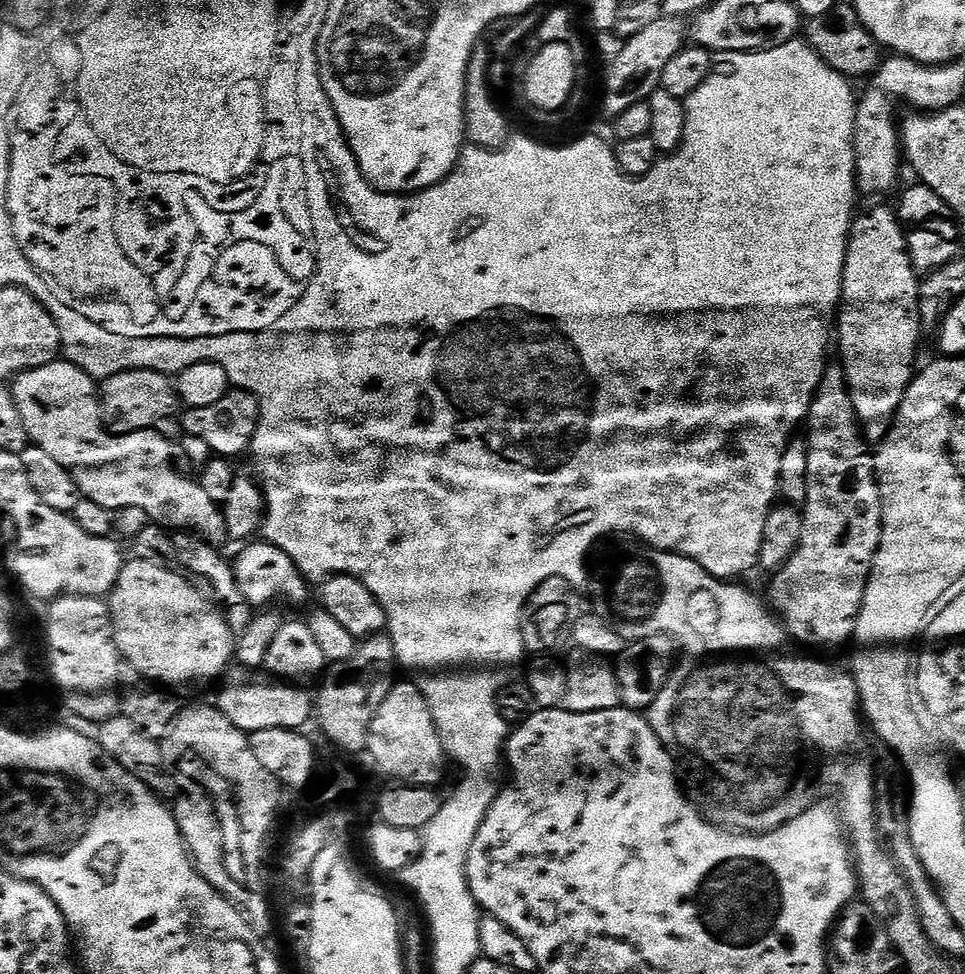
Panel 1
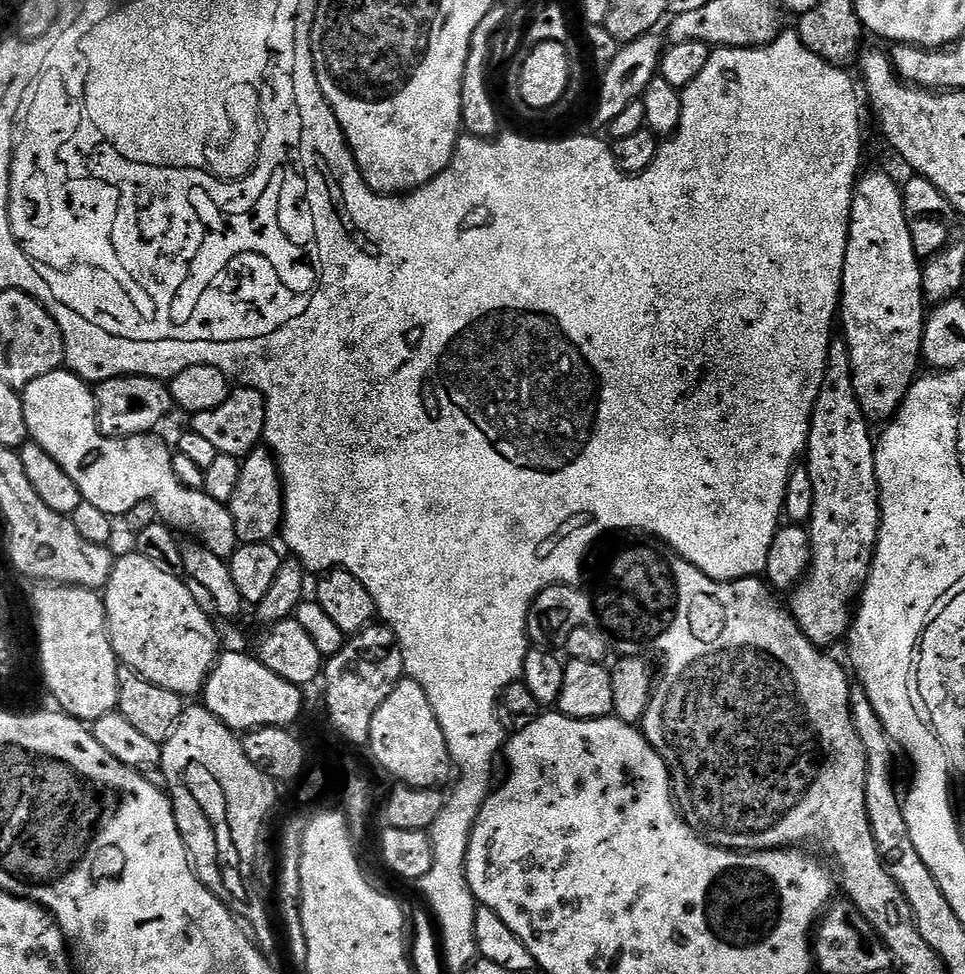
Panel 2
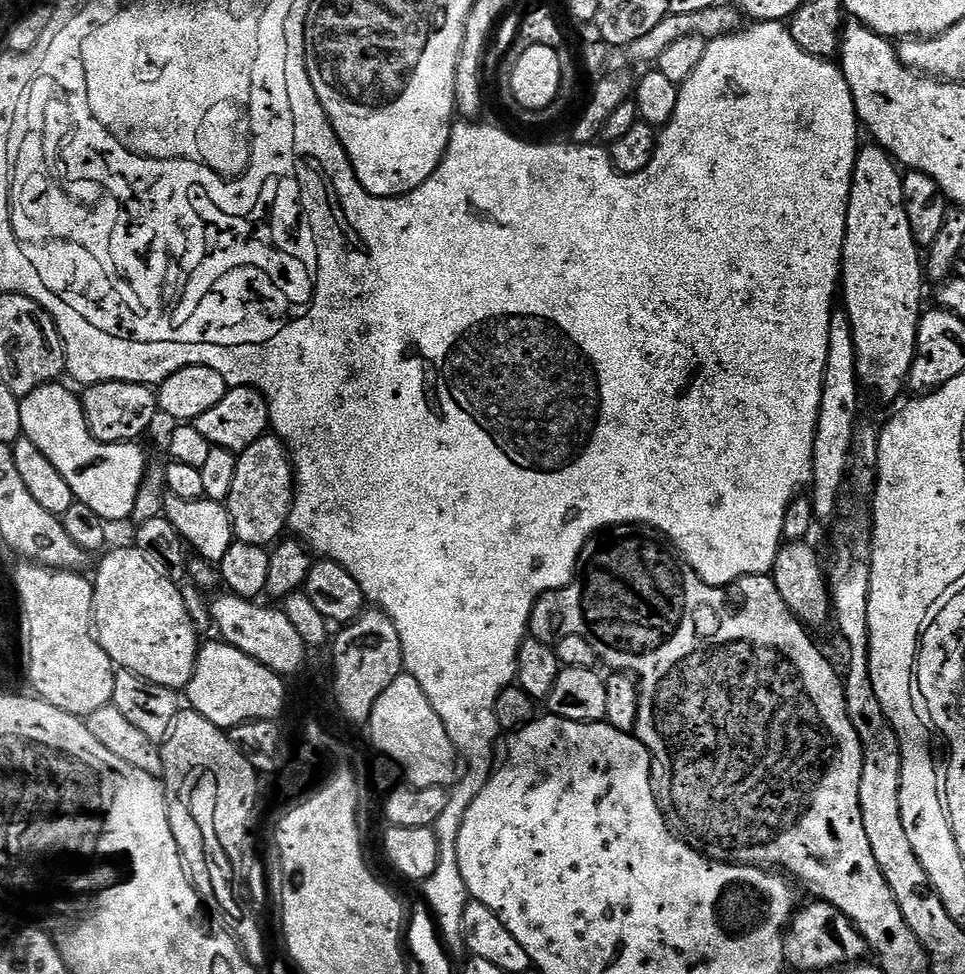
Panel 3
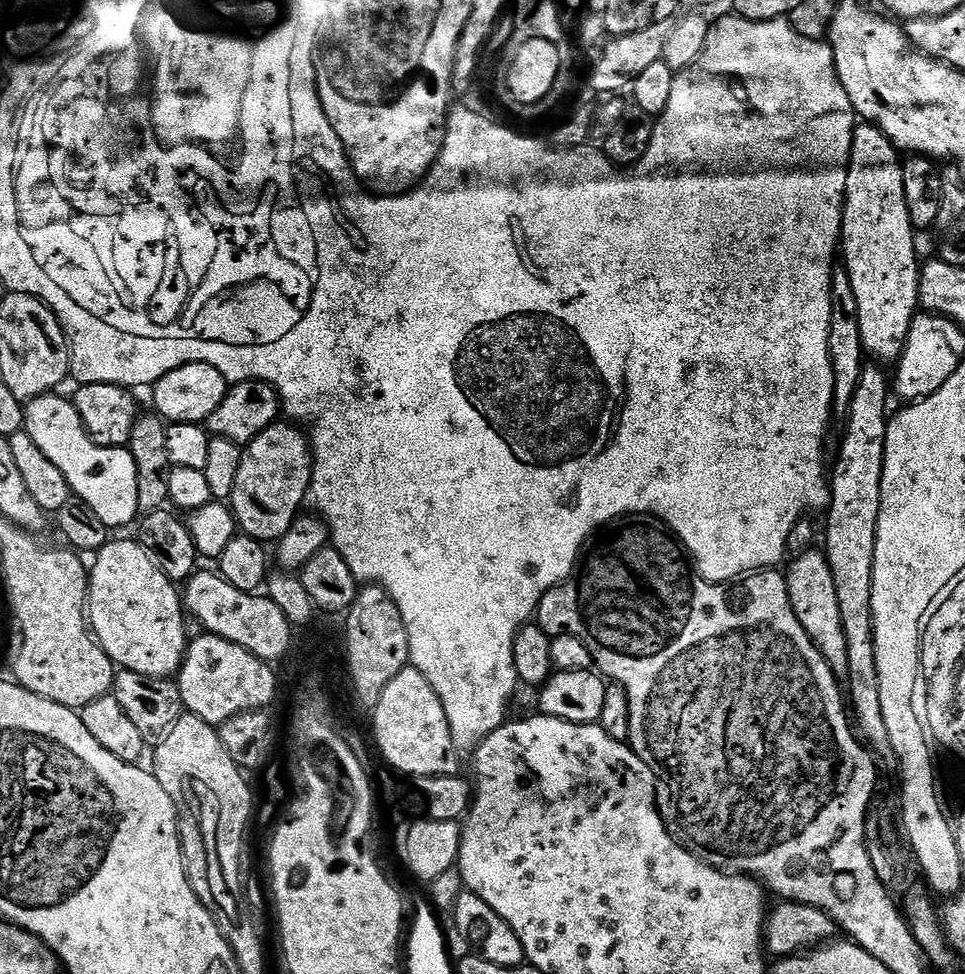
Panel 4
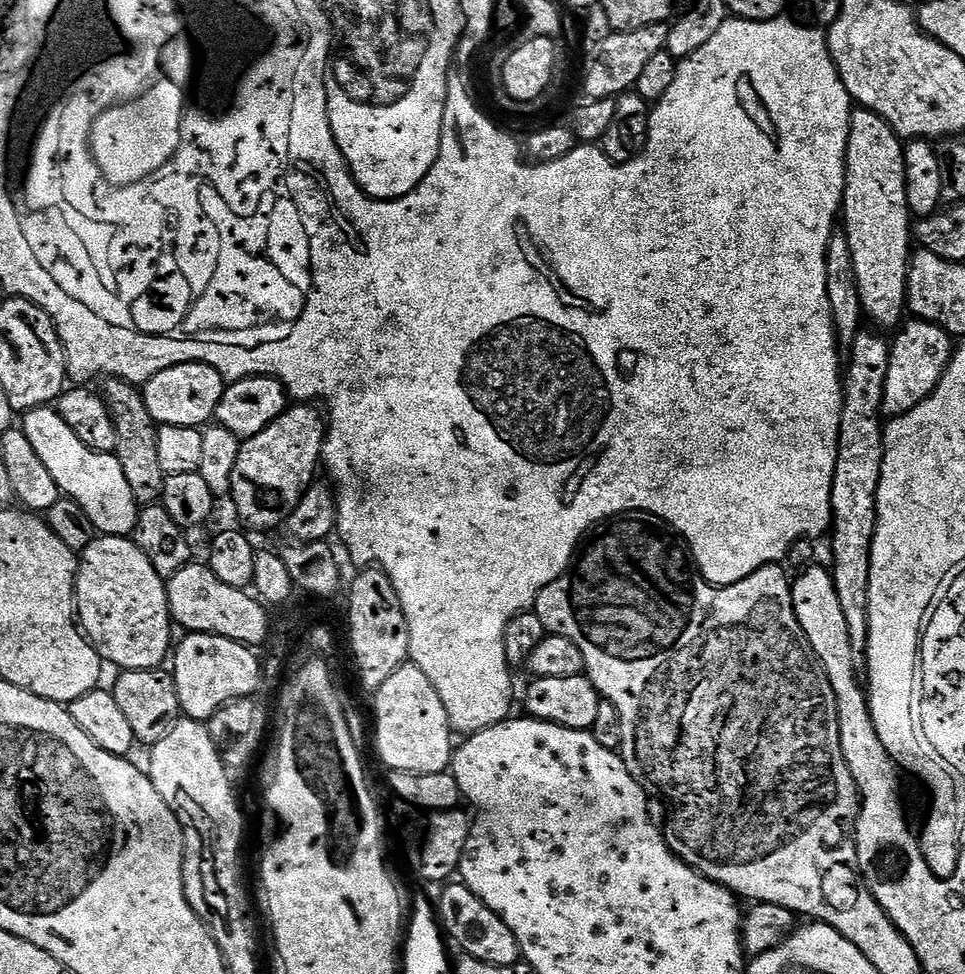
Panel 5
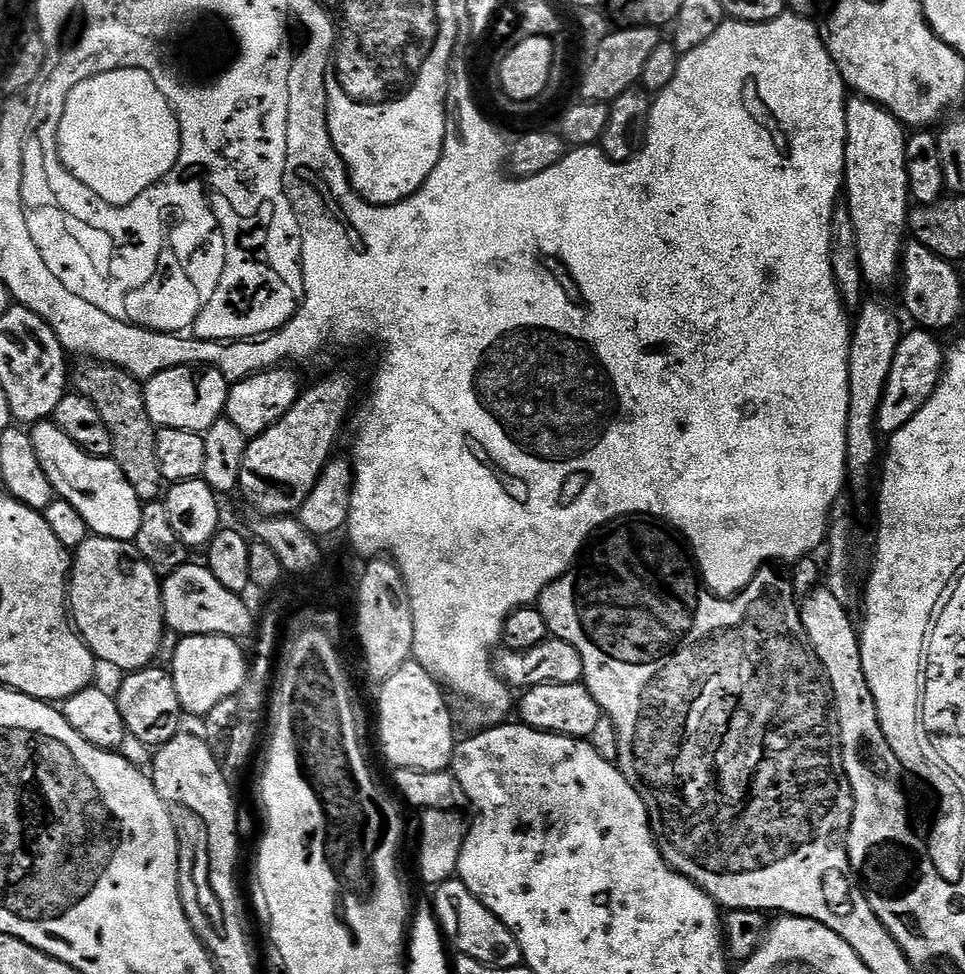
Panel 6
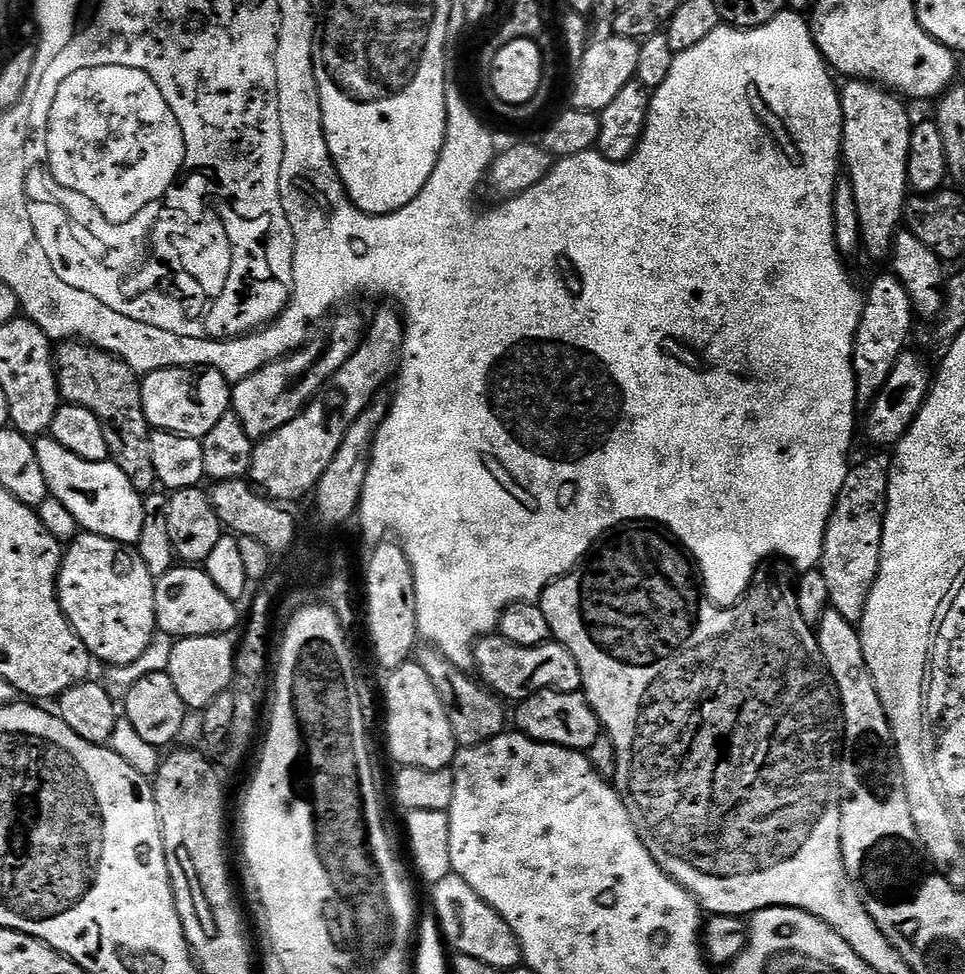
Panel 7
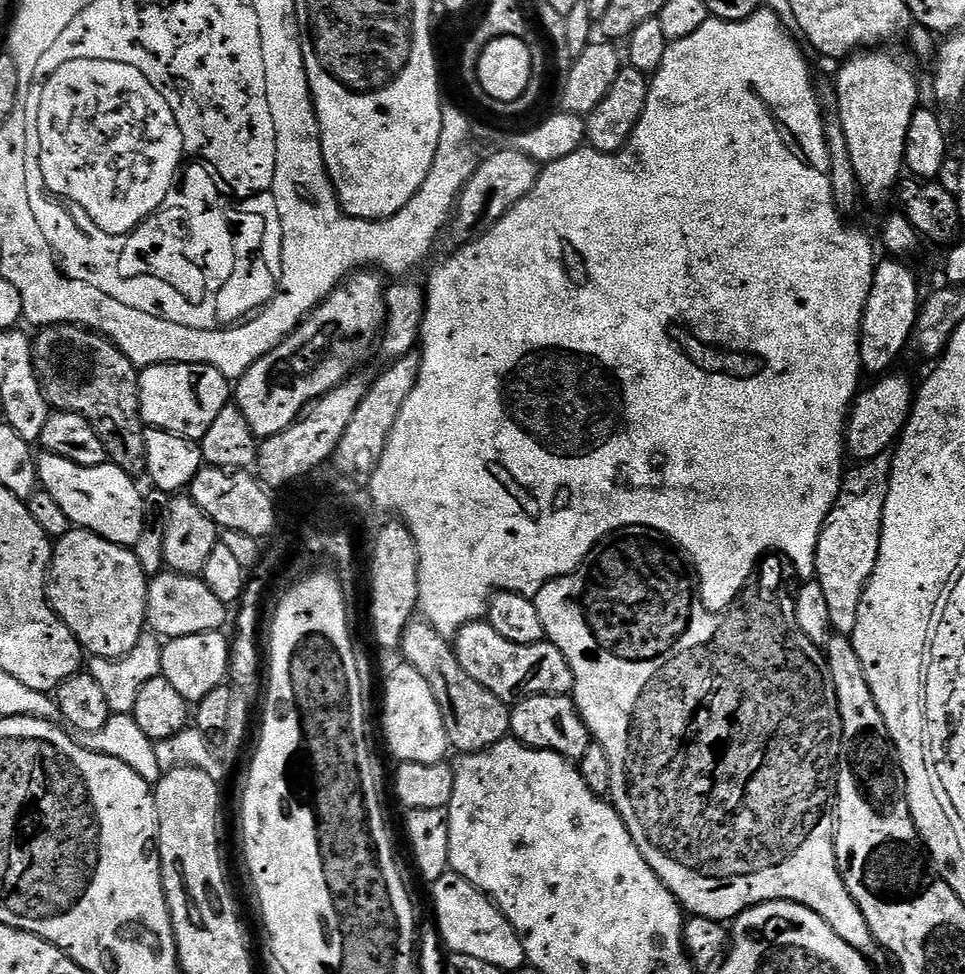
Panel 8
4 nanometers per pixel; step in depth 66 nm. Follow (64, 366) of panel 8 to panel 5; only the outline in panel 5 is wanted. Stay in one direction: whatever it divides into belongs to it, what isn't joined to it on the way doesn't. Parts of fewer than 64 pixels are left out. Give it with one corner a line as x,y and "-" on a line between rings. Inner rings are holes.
109,379
102,389
112,419
116,422
116,451
120,459
122,474
126,474
126,482
130,482
130,494
134,494
137,505
161,503
164,494
165,474
162,462
158,459
158,427
154,418
150,418
150,410
146,410
141,389
125,380

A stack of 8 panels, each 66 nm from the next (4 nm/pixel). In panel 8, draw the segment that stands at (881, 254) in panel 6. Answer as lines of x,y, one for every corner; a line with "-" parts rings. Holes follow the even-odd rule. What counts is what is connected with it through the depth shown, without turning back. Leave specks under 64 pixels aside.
861,50
847,57
834,77
836,111
840,113
842,130
846,130
850,162
854,162
863,199
872,204
882,203
901,183
906,130
910,130
910,118
921,103
920,84
911,62
888,51
892,50

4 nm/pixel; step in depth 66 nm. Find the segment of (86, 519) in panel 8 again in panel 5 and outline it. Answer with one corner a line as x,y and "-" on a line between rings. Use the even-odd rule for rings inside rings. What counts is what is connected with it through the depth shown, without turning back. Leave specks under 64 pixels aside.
55,407
36,408
33,412
25,412
22,416
22,427
26,438
30,438
30,446
34,446
38,458
50,470
54,482
58,482
61,493
67,499
78,502
86,514
90,514
90,522
94,522
97,533
106,536
128,536
136,525
138,505
134,494
130,494
130,482
126,482
126,474
122,474
120,459
111,452
93,452
66,426
66,422

